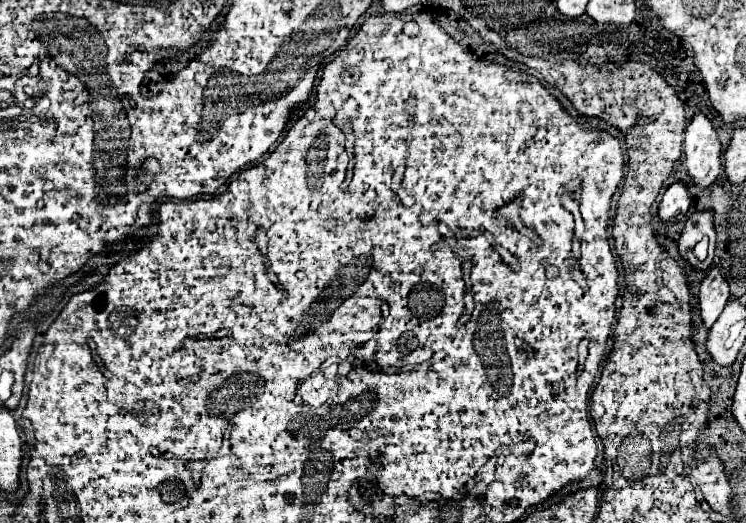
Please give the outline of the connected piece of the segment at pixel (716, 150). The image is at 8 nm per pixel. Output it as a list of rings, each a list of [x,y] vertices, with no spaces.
[[[696,112],[684,132],[684,154],[686,170],[692,184],[700,190],[708,188],[720,176],[720,140],[710,120]]]

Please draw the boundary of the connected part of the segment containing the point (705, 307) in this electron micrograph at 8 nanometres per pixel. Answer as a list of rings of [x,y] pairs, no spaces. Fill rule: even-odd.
[[[718,268],[708,270],[706,278],[700,284],[700,316],[706,328],[710,328],[718,320],[728,300],[730,290],[728,282],[724,280],[724,272]]]

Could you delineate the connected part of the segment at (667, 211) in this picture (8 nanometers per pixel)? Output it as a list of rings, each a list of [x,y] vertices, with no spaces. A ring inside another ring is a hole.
[[[682,182],[672,184],[660,202],[658,208],[658,218],[662,222],[675,221],[680,216],[681,212],[688,212],[690,208],[690,196],[688,196],[688,188]]]

